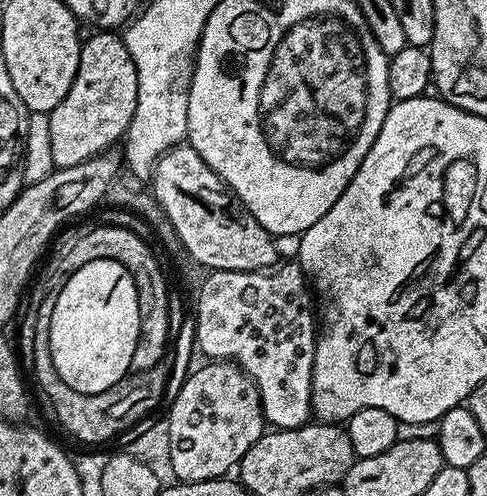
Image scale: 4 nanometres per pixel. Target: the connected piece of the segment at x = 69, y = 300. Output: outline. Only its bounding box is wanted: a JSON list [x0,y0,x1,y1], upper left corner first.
[49,258,139,392]

